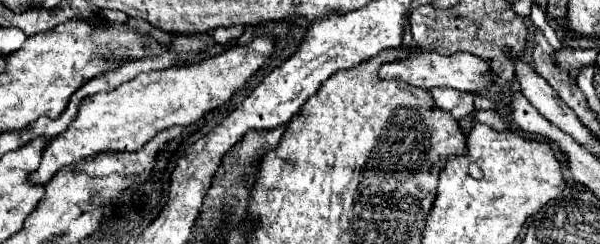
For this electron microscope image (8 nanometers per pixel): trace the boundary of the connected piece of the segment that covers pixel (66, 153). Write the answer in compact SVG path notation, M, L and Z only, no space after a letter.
M255 37L245 45L233 45L215 57L205 57L195 63L175 65L163 71L139 73L135 79L119 85L109 93L97 93L81 101L77 119L67 131L59 133L43 151L39 169L29 177L33 183L47 183L63 165L95 157L109 151L139 151L159 131L181 125L187 127L199 121L205 113L221 107L233 97L237 89L253 77L265 59L275 51L275 41L269 37Z

